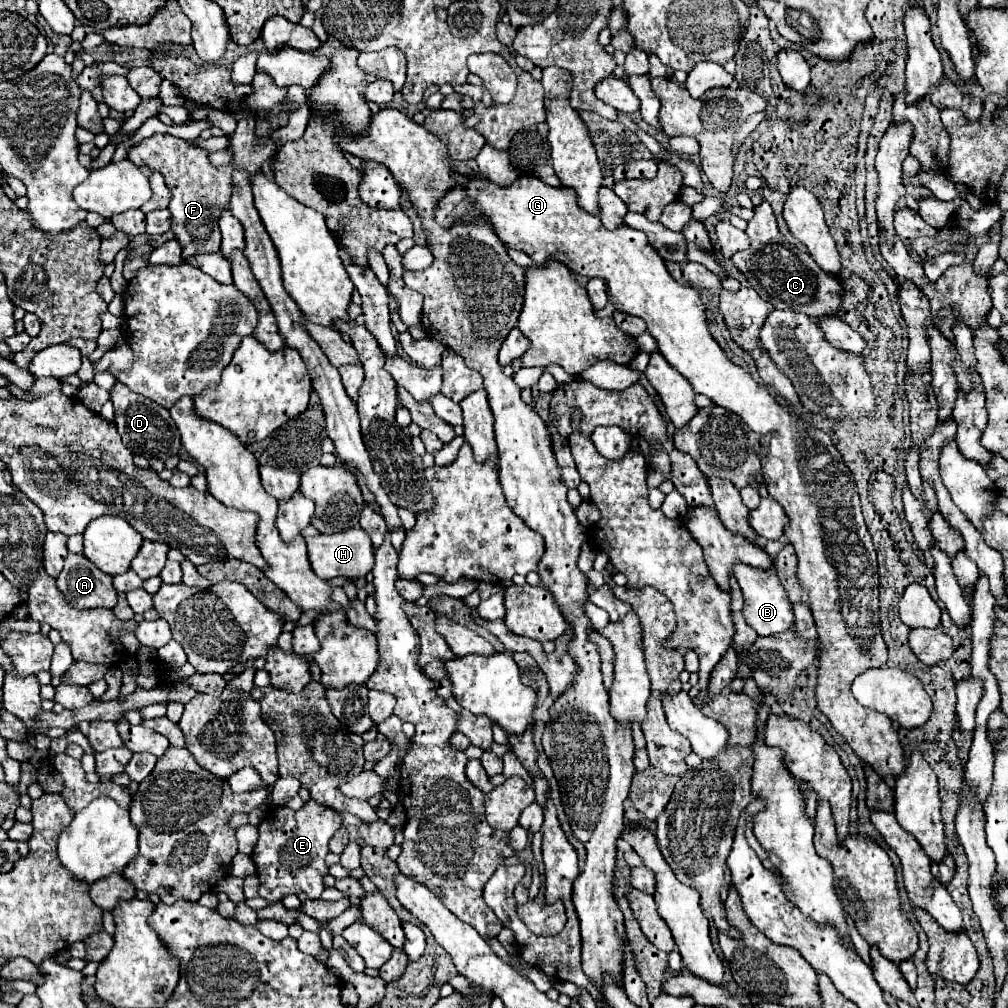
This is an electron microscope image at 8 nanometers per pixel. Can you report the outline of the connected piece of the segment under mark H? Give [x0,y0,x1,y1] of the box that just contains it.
[307,528,375,580]

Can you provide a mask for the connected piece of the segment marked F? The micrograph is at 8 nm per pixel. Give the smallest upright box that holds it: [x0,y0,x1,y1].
[127,134,233,258]

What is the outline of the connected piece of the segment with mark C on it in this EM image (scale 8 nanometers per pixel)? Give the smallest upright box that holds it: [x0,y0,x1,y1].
[731,202,843,318]

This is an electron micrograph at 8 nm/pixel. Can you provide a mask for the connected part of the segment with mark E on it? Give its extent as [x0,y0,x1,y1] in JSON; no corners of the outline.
[253,800,341,902]

